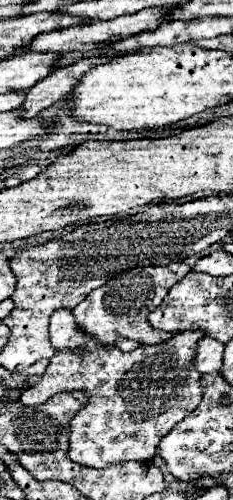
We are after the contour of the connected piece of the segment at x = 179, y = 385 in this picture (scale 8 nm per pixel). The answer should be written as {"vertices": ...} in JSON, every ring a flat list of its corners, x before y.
{"vertices":[[59,310,51,316,49,326,49,338,53,348,57,350,51,358,51,364,43,378,27,388,23,392,23,404,39,406,51,400,55,394,61,392,73,392,83,390,83,394,89,398,87,406,83,406,73,420,69,422,69,460,77,462,81,466,89,468,107,468,111,464,123,464,123,462,149,462,155,456,159,440,187,414,193,412,193,408,201,400,201,388,199,388,199,376,191,368,191,360,195,358,195,340,203,338,203,332,183,332,179,336,173,336,167,344,161,346,141,346,135,352,123,354,119,348,99,348,95,340,89,336,83,336,79,332,79,326,75,324,71,310]]}

